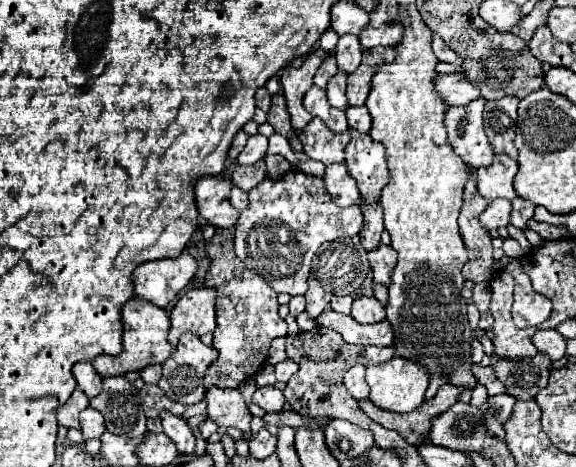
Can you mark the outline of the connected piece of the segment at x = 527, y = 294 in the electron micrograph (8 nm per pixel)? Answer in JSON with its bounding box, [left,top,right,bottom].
[502,256,552,328]

